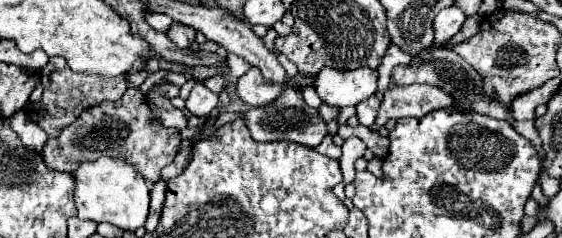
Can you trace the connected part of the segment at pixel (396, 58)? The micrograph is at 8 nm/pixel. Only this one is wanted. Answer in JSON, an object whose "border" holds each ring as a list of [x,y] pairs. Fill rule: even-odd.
{"border":[[[390,44],[386,56],[382,58],[382,64],[378,66],[378,72],[380,72],[380,78],[378,78],[378,90],[382,92],[382,90],[388,88],[388,84],[390,84],[390,74],[392,74],[392,70],[394,70],[394,66],[400,66],[400,64],[406,66],[406,64],[410,64],[410,62],[412,62],[412,56],[408,56],[406,52],[398,50],[398,46]]]}

